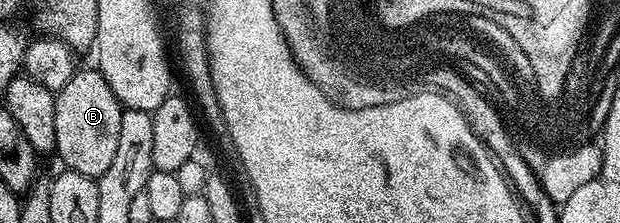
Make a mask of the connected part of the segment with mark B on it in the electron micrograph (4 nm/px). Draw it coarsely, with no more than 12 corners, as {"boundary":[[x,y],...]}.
{"boundary":[[100,71],[55,95],[55,155],[98,180],[119,145],[121,102]]}

